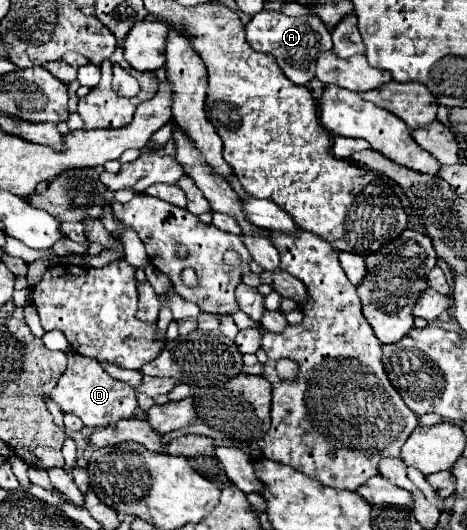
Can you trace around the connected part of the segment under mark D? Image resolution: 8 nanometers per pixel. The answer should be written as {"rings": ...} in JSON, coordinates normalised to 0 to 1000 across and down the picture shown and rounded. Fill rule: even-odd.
{"rings":[[[148,666],[143,700],[126,715],[122,730],[105,745],[92,745],[92,753],[109,753],[113,760],[122,760],[135,779],[165,783],[195,809],[242,802],[255,791],[276,791],[293,775],[293,749],[281,726],[242,715],[208,681],[182,677],[165,666]]]}

